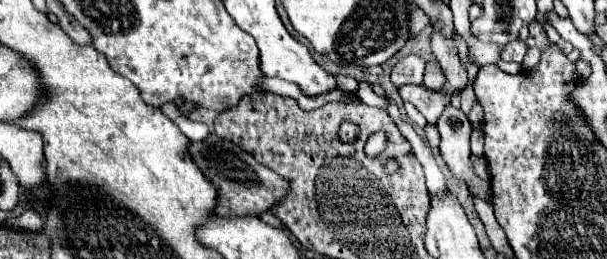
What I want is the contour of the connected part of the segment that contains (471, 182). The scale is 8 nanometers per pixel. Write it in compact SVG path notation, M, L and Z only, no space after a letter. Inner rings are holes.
M448 105L444 109L444 113L440 115L436 129L440 131L440 137L442 137L440 153L446 161L446 165L450 167L450 171L454 173L454 177L466 181L472 195L488 199L490 197L490 183L478 179L472 173L472 165L468 159L470 157L468 139L472 133L468 117L460 109L454 109L452 105Z

